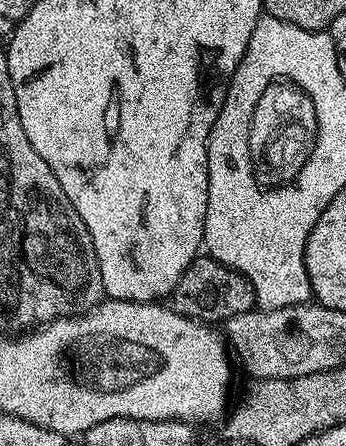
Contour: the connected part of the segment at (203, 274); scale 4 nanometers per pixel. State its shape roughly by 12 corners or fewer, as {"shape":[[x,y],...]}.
{"shape":[[198,254],[171,296],[175,313],[221,325],[254,310],[249,279]]}

